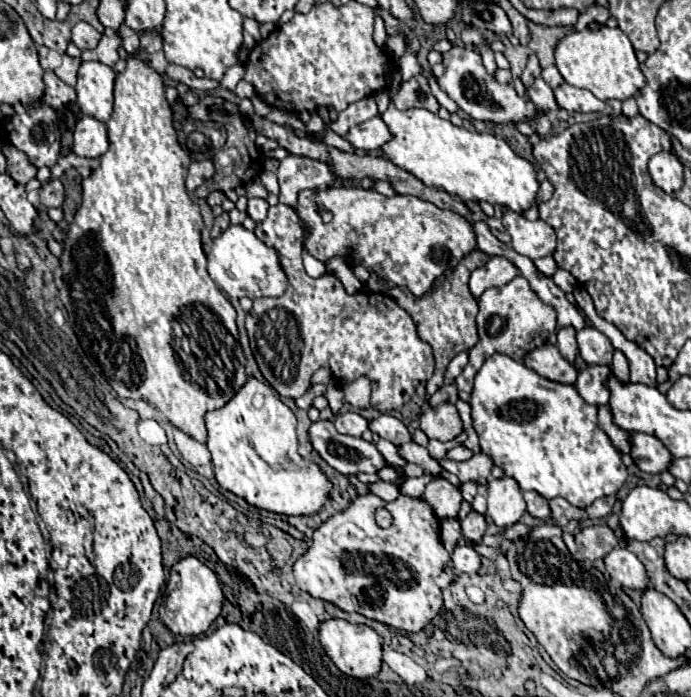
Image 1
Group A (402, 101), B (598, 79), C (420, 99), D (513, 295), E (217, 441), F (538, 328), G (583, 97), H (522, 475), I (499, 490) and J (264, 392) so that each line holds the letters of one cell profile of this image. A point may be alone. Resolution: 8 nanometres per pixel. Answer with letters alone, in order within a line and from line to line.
A C
B
D F
E J
G
H
I

